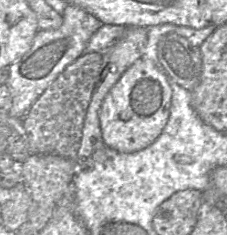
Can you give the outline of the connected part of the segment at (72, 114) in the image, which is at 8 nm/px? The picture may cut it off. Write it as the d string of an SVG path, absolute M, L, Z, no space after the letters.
M102 52L83 53L46 88L21 121L29 155L55 155L75 161L86 111L103 71Z

